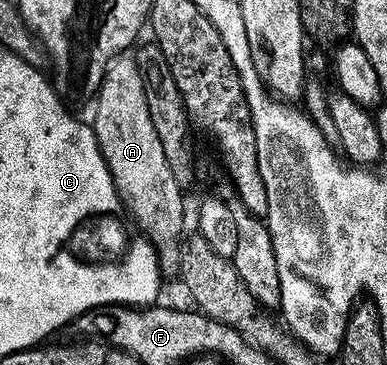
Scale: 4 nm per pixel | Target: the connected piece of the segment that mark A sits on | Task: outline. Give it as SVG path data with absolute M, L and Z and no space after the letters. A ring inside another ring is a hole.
M122 53L109 62L95 102L97 112L91 118L91 126L103 153L103 161L113 178L117 198L136 230L153 244L162 272L166 276L176 276L181 269L182 244L179 240L185 227L185 199L181 196L184 195L182 187L167 166L163 145L155 133L155 125L151 123L139 65L132 54Z

